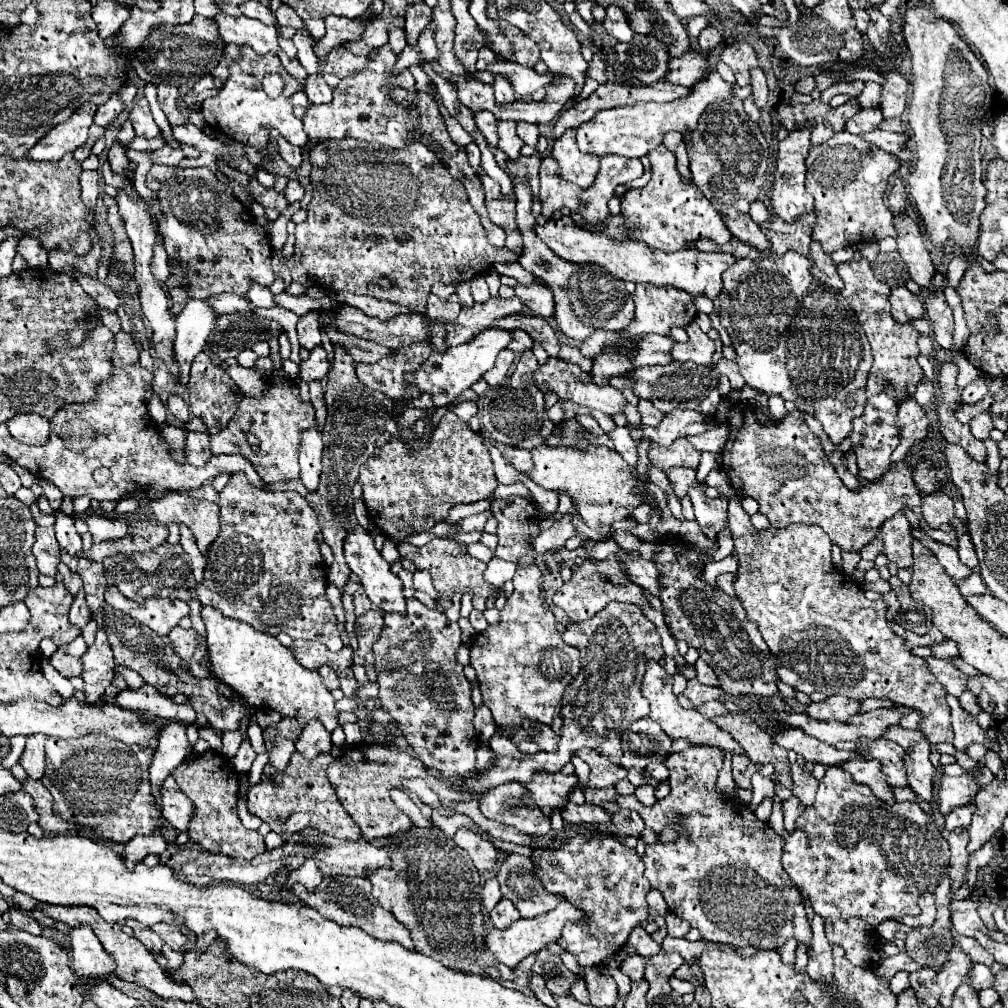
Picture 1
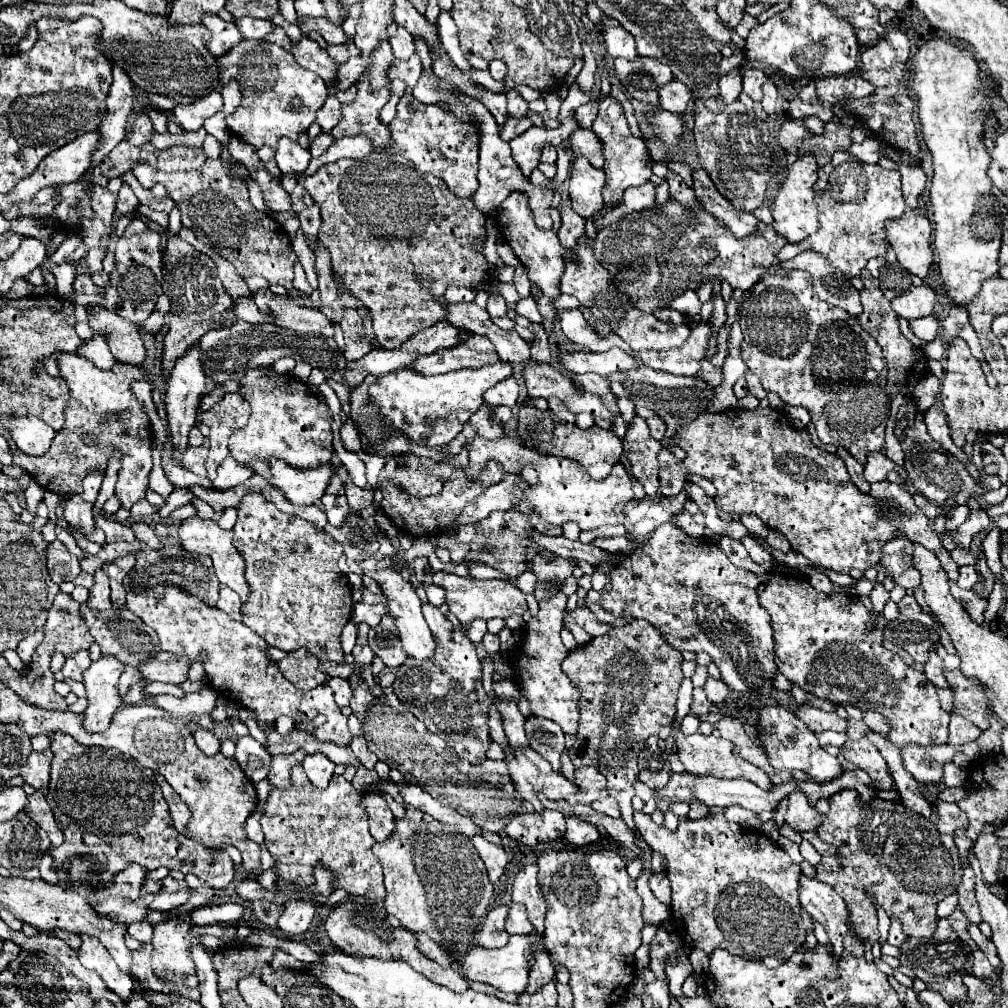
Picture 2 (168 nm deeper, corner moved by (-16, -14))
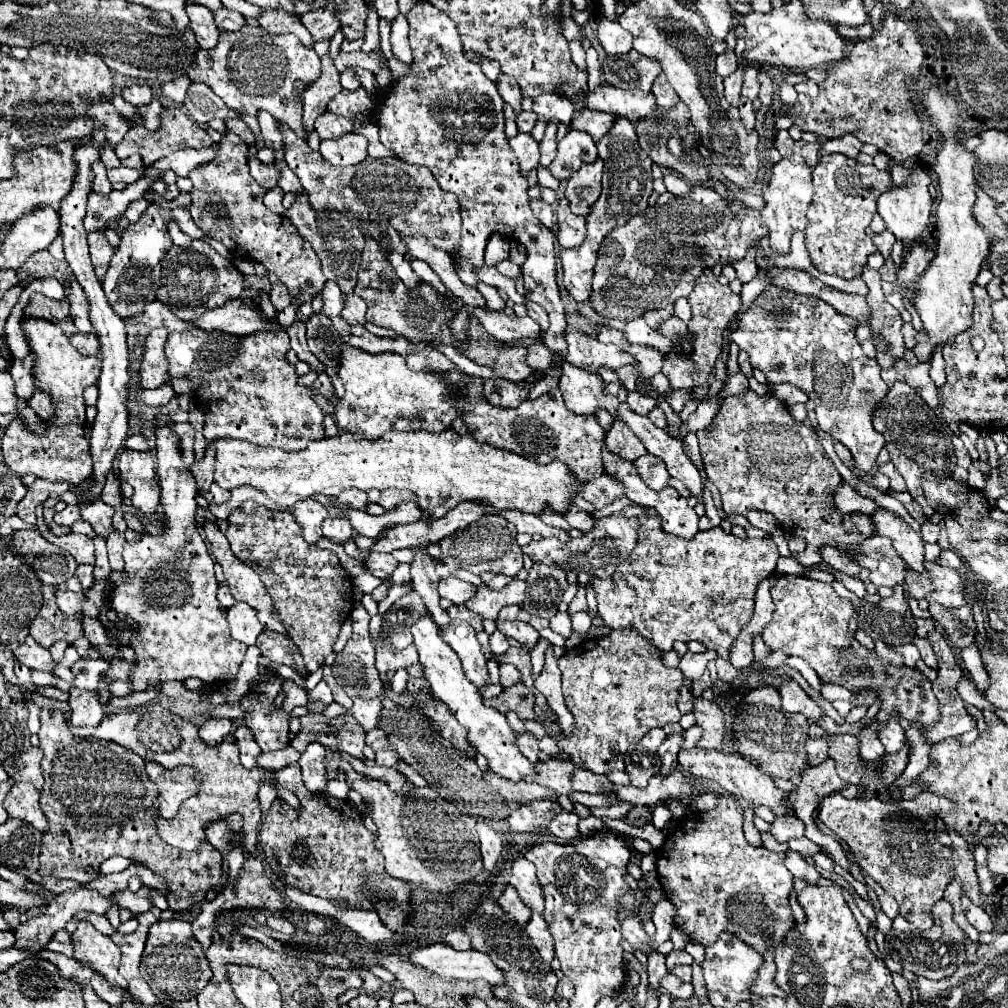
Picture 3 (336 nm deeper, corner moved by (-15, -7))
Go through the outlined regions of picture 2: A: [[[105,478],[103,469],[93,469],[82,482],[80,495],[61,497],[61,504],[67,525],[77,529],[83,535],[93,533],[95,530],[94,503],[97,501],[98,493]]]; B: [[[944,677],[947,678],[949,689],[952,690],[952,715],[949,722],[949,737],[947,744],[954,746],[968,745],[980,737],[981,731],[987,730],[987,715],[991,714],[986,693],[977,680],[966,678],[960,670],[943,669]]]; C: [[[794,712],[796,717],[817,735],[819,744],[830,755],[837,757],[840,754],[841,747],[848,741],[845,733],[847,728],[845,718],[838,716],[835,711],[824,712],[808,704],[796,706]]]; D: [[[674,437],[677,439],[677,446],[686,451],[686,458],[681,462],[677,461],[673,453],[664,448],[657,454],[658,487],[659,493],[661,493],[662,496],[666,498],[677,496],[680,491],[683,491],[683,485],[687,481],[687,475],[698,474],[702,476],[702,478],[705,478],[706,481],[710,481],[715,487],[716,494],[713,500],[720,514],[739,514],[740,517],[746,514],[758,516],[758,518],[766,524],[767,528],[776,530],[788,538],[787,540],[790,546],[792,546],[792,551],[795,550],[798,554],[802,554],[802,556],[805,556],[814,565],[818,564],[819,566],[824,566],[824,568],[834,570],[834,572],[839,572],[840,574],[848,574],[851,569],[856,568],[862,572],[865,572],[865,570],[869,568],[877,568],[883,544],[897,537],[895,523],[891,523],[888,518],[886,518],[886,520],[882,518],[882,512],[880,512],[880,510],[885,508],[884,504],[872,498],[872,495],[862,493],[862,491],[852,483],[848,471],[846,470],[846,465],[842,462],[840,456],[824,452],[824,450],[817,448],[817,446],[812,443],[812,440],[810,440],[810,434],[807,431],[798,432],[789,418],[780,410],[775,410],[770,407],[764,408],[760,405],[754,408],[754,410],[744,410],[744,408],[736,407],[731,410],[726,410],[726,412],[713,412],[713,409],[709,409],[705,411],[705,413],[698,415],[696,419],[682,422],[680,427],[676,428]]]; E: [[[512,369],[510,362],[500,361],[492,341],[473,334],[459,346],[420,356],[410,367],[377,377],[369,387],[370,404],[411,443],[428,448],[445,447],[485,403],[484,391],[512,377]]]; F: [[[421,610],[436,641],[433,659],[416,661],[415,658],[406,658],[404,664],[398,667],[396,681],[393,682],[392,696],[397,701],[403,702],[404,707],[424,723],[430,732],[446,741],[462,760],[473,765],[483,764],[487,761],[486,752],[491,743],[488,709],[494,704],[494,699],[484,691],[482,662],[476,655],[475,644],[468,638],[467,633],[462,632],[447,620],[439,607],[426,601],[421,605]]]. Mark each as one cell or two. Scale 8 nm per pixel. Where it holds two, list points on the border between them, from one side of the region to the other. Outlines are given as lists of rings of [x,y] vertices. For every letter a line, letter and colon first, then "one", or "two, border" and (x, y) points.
A: one
B: two, border (952, 715), (959, 714), (981, 730)
C: two, border (844, 732), (824, 730), (817, 735)
D: one
E: two, border (499, 361), (476, 368), (464, 367), (429, 375), (424, 375), (408, 367)
F: one

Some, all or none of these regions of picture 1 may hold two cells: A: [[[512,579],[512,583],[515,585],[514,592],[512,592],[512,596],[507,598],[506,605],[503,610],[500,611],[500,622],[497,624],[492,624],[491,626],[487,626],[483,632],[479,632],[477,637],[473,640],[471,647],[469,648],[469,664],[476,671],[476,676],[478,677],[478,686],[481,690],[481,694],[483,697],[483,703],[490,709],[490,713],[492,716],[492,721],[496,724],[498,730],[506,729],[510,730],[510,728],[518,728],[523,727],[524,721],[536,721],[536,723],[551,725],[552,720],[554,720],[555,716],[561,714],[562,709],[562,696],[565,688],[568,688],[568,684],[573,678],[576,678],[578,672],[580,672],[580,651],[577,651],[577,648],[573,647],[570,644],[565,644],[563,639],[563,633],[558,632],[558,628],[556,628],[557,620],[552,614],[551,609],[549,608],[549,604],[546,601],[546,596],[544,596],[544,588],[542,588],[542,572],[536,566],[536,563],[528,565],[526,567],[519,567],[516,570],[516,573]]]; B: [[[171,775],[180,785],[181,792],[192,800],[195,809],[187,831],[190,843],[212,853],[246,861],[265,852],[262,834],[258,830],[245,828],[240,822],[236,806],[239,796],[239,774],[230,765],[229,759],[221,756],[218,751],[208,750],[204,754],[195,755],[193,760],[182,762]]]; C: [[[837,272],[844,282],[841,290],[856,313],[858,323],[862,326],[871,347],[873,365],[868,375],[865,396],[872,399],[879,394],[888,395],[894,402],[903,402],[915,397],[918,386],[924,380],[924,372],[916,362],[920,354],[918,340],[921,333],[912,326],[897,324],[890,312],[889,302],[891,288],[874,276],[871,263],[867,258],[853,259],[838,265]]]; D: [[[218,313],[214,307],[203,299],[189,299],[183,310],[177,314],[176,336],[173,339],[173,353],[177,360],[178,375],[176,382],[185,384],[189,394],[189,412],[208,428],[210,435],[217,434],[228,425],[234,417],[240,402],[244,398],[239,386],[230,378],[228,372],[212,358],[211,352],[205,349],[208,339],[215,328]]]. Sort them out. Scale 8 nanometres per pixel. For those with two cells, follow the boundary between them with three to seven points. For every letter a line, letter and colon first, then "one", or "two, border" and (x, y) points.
A: one
B: one
C: one
D: two, border (204, 349), (191, 361), (186, 384)

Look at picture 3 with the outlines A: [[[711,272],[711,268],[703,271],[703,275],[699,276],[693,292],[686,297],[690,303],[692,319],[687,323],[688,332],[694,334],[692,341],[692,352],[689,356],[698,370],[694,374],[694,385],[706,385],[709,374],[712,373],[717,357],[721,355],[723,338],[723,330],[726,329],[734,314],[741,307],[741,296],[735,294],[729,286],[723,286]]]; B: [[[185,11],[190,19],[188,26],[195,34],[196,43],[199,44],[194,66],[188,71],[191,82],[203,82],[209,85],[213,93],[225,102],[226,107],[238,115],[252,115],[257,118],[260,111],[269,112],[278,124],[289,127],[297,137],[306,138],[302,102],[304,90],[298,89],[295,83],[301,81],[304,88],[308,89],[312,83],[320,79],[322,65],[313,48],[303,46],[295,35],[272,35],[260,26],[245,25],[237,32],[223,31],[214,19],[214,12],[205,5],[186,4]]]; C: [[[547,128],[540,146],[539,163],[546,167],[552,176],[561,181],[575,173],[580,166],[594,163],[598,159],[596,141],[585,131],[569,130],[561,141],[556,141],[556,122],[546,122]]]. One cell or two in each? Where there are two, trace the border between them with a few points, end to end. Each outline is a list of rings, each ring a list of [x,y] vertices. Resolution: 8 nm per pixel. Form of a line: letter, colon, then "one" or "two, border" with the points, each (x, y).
A: one
B: two, border (223, 31), (211, 48), (199, 48)
C: two, border (558, 142), (555, 156), (547, 167)

